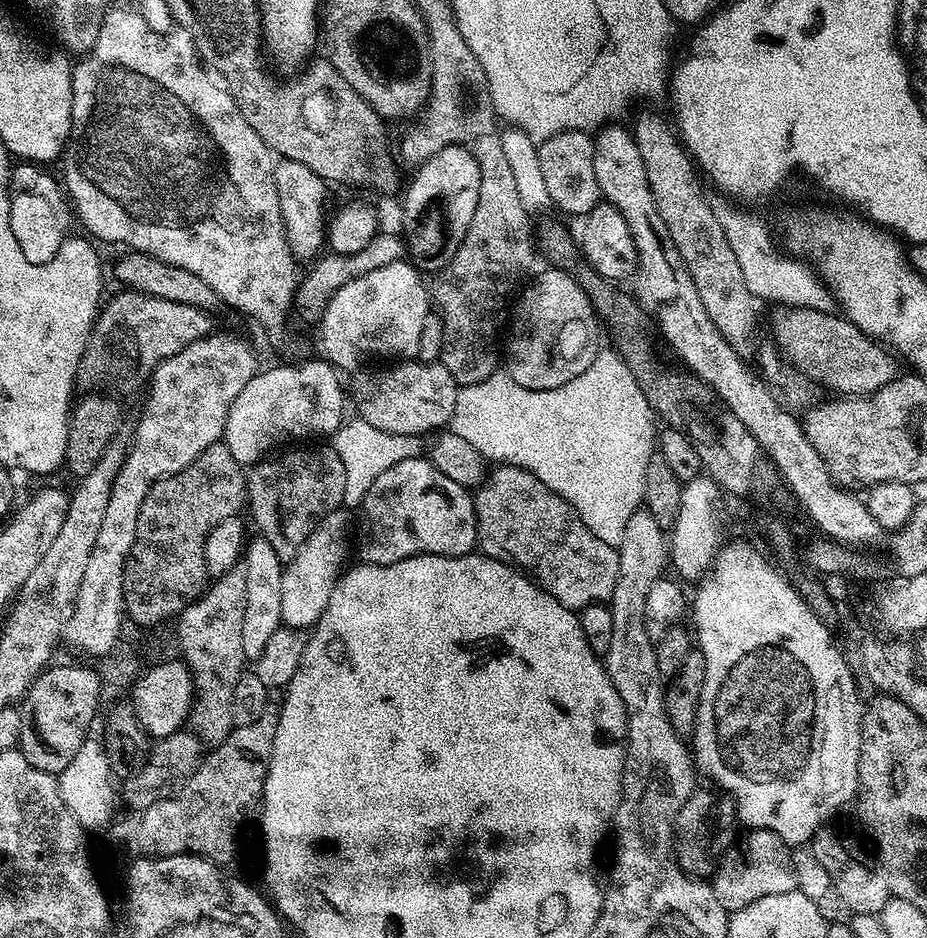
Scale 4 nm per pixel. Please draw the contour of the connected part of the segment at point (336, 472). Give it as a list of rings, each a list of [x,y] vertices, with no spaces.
[[[296,446],[293,452],[284,452],[281,456],[271,458],[265,458],[259,460],[258,463],[251,465],[246,472],[246,512],[252,515],[254,523],[260,527],[259,535],[266,541],[270,542],[270,546],[274,546],[274,554],[278,554],[278,558],[281,562],[289,562],[295,558],[298,554],[299,548],[309,534],[322,522],[324,518],[332,511],[339,509],[344,504],[344,495],[346,494],[346,470],[342,467],[342,460],[338,458],[335,447],[328,446],[328,448],[304,448],[308,446]]]

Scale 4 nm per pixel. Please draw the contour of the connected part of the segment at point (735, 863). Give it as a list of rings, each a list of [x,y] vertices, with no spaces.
[[[754,828],[747,834],[749,836],[741,835],[738,843],[723,853],[724,861],[715,865],[714,875],[710,880],[714,898],[718,898],[718,902],[722,902],[722,906],[729,914],[750,906],[750,902],[758,902],[758,898],[770,898],[770,894],[795,892],[798,888],[796,872],[792,869],[791,858],[788,857],[789,845],[785,844],[782,838],[778,838],[778,834],[765,828]]]

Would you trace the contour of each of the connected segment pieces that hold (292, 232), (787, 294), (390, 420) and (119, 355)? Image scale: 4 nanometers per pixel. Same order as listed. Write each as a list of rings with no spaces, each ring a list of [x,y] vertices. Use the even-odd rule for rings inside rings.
[[[281,159],[276,165],[276,186],[278,188],[278,206],[284,223],[288,246],[299,261],[315,259],[326,244],[326,204],[327,183],[309,167],[293,160]]]
[[[716,208],[716,214],[722,226],[725,228],[727,241],[730,242],[734,255],[738,258],[739,267],[742,270],[743,277],[746,278],[747,289],[750,294],[762,298],[766,302],[772,302],[780,306],[789,306],[792,308],[809,308],[810,310],[818,310],[819,312],[831,312],[837,307],[836,297],[831,288],[820,279],[815,267],[811,263],[805,262],[803,259],[797,258],[787,251],[782,250],[779,243],[772,241],[770,233],[764,229],[762,221],[751,216],[751,211],[740,210],[744,212],[735,212],[732,208]]]
[[[396,362],[377,368],[377,372],[360,370],[353,375],[357,376],[352,380],[352,388],[350,384],[350,396],[360,403],[359,419],[390,434],[417,438],[423,437],[423,432],[435,433],[451,421],[458,385],[444,364]]]
[[[120,291],[109,304],[107,301],[101,307],[88,336],[88,345],[76,371],[76,384],[85,384],[88,387],[85,389],[95,389],[92,387],[103,380],[112,384],[143,385],[163,360],[213,335],[211,312],[142,292]]]

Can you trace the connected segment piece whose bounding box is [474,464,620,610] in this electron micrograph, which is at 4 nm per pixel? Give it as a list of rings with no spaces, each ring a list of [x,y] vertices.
[[[502,464],[489,471],[485,481],[475,489],[476,501],[476,538],[481,553],[503,564],[519,568],[526,576],[531,576],[541,588],[544,588],[562,606],[581,610],[592,604],[604,604],[611,601],[614,586],[618,582],[618,562],[620,553],[611,548],[602,538],[597,538],[580,521],[574,506],[566,502],[550,486],[538,482],[534,474],[516,468],[512,464]]]

